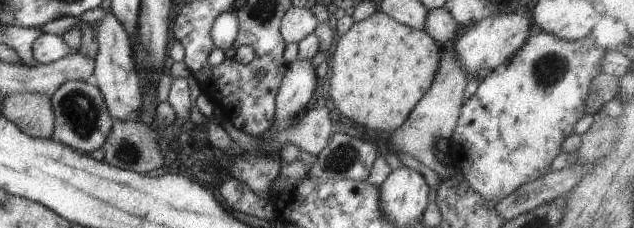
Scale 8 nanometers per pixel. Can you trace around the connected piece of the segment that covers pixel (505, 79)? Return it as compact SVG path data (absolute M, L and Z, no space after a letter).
M541 32L525 43L505 63L501 63L486 77L482 77L474 95L465 99L450 139L465 155L467 161L459 163L458 171L469 173L469 165L479 177L464 176L467 184L485 200L503 200L528 182L536 181L551 171L553 161L561 155L561 143L574 132L575 123L586 113L585 101L591 81L602 72L601 60L608 50L595 42L592 32L575 41L559 39L556 35Z

